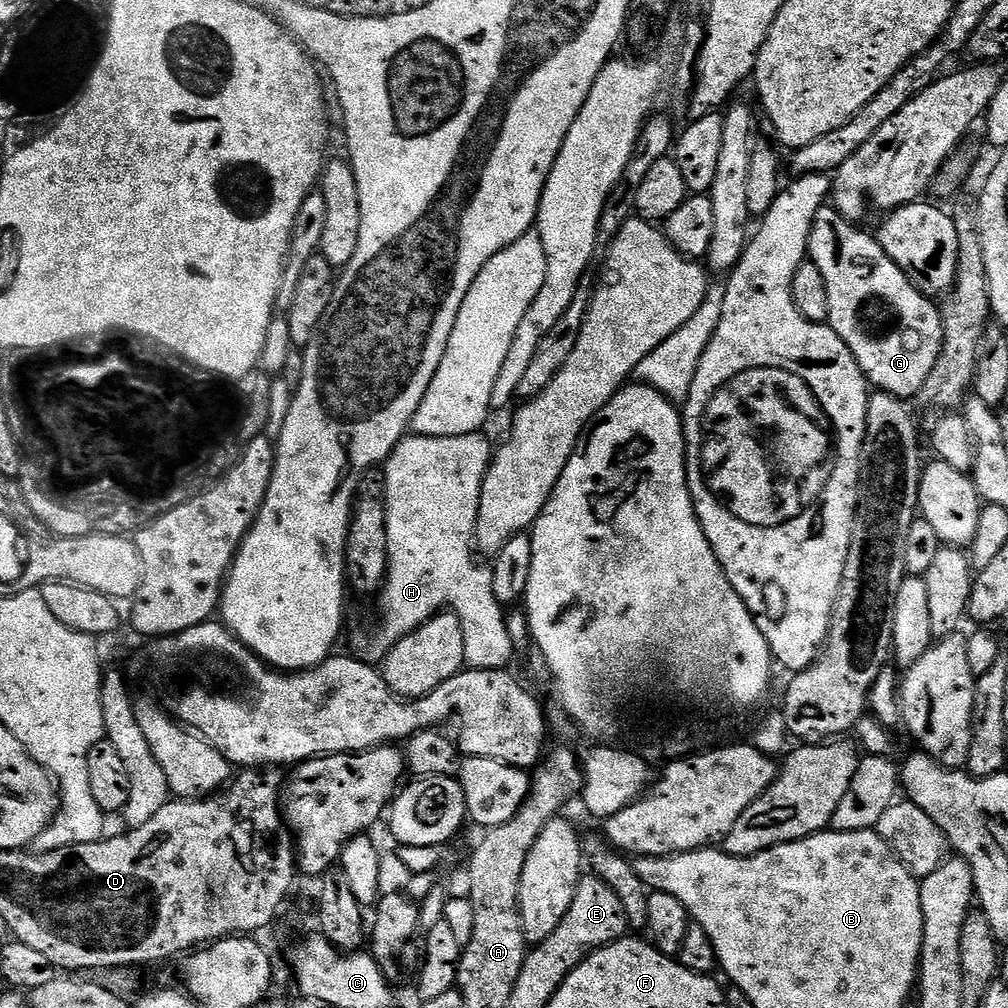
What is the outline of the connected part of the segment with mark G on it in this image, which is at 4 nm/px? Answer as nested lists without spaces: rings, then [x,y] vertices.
[[[821,206],[814,214],[808,256],[826,281],[830,298],[826,323],[846,342],[869,385],[892,396],[915,397],[930,378],[944,345],[940,308],[913,286],[908,275],[882,250],[879,239],[860,228],[834,206]]]

